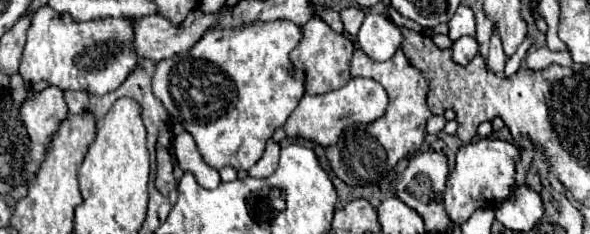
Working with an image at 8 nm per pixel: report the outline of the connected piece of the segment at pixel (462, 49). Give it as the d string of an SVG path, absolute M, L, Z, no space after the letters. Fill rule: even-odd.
M460 37L454 45L452 45L452 53L454 53L454 61L458 65L468 65L476 55L478 55L478 41L474 37Z

